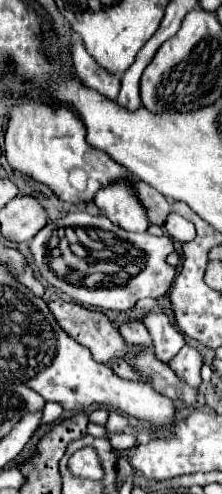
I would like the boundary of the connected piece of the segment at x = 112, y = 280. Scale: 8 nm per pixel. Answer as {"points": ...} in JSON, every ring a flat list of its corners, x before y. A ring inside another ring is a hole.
{"points":[[86,212,66,214,64,218,56,222,48,222,30,240,28,246,42,278,50,286,72,296,82,306,94,306,94,308,106,308,106,310,128,310,142,298,164,296,172,288,172,282,176,278,176,268,166,262,166,256,174,250,174,240,168,234,162,234,162,236,152,236,148,232,132,234,108,222,106,216,90,216]]}

